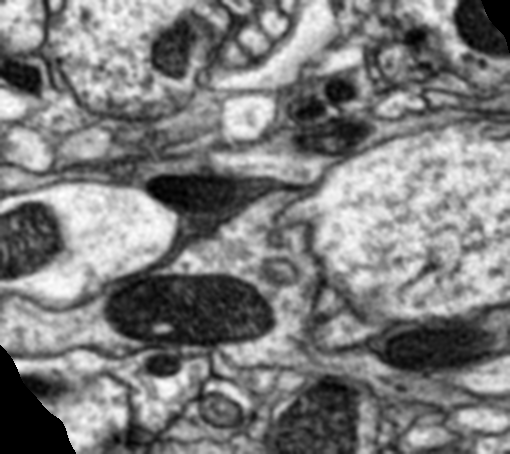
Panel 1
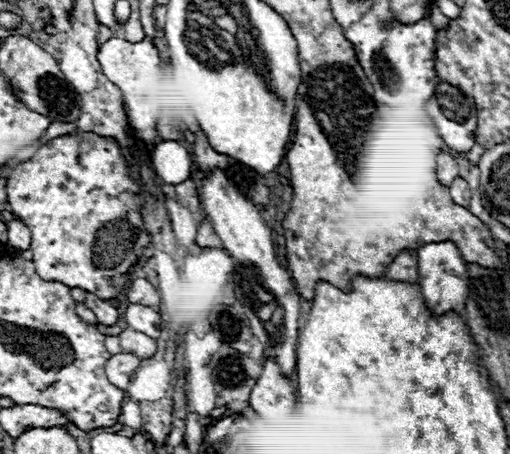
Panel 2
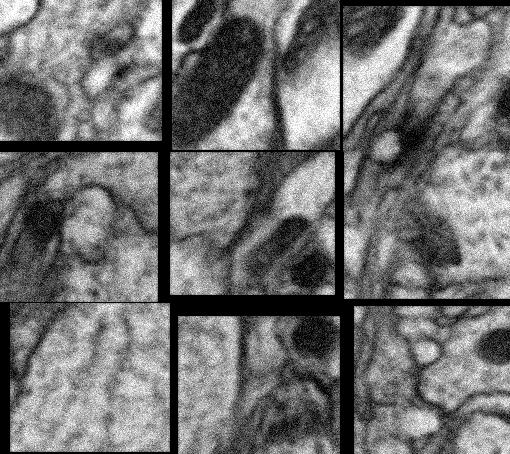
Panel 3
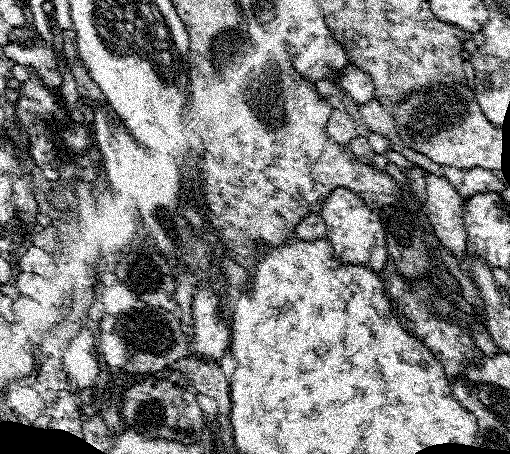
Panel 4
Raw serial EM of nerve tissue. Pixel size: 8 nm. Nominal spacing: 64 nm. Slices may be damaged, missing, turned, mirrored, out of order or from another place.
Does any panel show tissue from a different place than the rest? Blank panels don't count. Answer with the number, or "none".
none

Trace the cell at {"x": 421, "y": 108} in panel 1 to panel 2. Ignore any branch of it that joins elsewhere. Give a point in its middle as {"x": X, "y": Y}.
{"x": 275, "y": 398}

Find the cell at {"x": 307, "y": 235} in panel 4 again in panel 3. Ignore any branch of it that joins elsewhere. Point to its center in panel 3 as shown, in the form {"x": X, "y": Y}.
{"x": 125, "y": 222}

